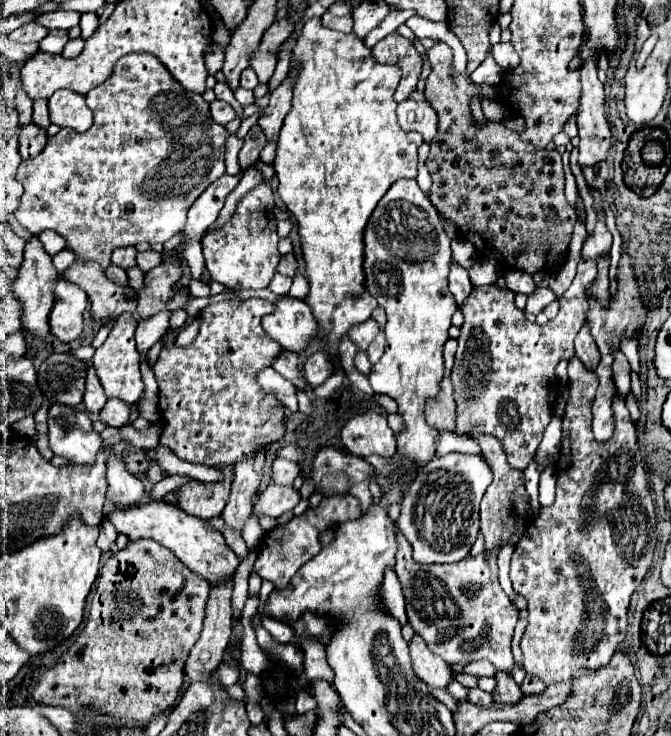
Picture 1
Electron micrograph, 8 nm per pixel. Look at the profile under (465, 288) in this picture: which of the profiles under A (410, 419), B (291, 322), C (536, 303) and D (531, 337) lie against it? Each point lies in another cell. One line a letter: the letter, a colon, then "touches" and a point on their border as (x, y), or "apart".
A: touches (449, 288)
B: apart
C: apart
D: touches (466, 297)

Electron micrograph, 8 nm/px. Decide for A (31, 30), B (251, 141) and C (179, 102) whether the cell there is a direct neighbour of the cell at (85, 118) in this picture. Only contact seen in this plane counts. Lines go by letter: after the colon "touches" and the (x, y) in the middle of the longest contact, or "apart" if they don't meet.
A: apart
B: apart
C: touches (92, 119)

